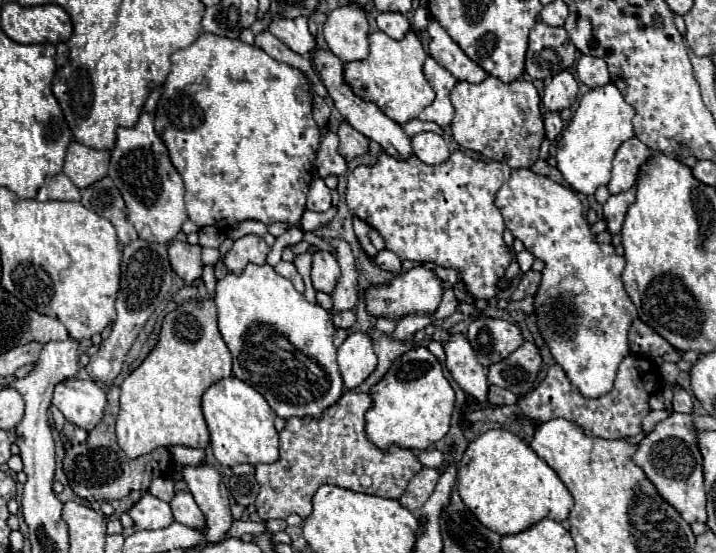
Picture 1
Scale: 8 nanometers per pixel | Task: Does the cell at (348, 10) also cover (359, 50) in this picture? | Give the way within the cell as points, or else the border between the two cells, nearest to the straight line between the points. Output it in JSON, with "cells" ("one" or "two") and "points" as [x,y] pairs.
{"cells":"one","points":[[355,36],[362,45]]}

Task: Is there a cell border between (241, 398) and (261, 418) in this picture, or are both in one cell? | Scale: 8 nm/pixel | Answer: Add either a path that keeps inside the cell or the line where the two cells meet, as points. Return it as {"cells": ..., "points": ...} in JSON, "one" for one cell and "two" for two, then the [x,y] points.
{"cells":"one","points":[[257,403]]}

